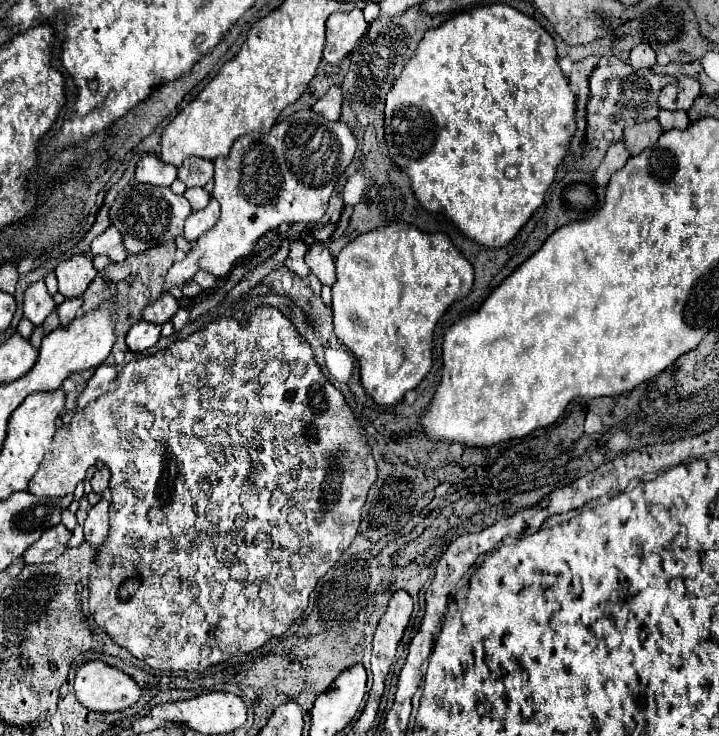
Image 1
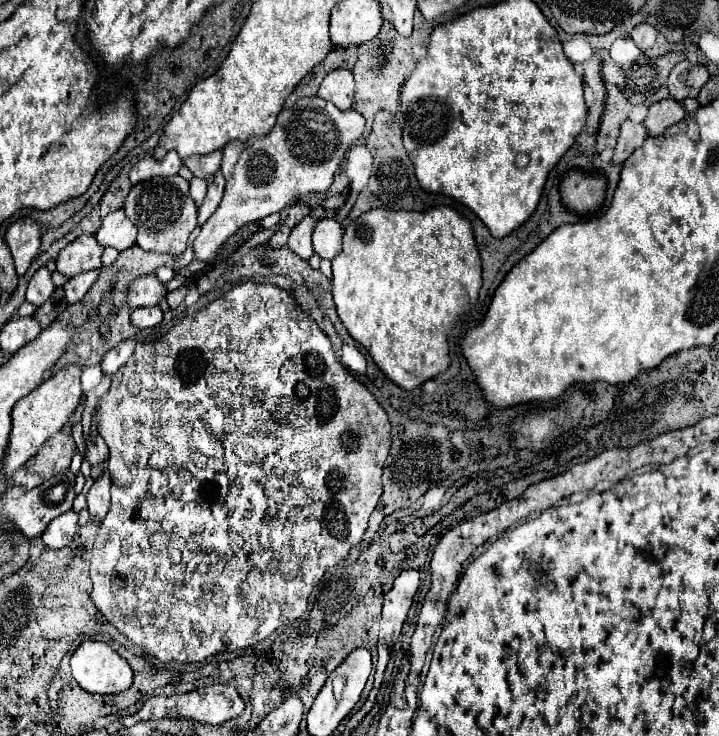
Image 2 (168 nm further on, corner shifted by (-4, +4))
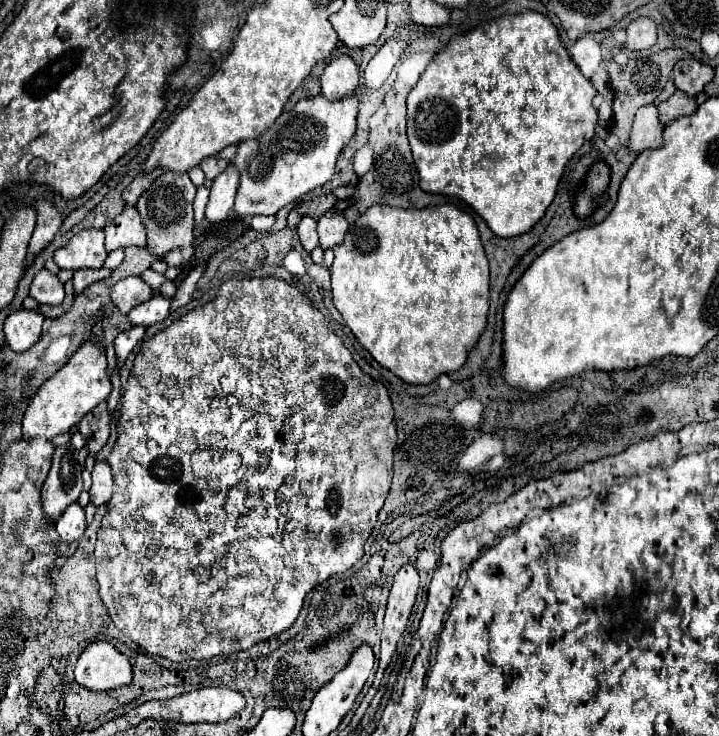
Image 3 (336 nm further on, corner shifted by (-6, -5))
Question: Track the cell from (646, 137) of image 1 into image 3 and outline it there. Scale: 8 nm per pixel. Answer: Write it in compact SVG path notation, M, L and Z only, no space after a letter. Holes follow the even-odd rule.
M676 91L668 101L658 105L658 119L662 121L662 125L668 125L670 121L690 115L694 111L696 111L696 101L684 95L682 91Z

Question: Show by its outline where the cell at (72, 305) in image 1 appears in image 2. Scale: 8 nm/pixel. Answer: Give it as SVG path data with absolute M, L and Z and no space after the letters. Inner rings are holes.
M92 270L92 272L84 272L84 274L78 274L74 278L70 278L66 284L64 284L64 292L66 292L66 300L70 304L78 302L80 298L84 298L84 294L88 292L88 288L94 284L94 280L98 278L100 270Z

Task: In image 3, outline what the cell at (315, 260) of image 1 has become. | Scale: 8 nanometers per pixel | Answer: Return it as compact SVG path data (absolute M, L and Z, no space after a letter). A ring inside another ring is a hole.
M328 211L326 215L322 215L318 219L320 247L326 251L326 249L338 247L338 243L342 245L346 231L348 231L348 223L346 223L344 215L338 211Z

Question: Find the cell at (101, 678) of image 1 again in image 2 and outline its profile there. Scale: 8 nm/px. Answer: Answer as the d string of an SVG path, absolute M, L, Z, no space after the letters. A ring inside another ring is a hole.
M84 640L70 660L72 676L90 694L116 694L132 684L132 668L106 642Z

